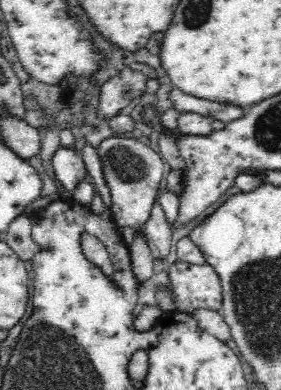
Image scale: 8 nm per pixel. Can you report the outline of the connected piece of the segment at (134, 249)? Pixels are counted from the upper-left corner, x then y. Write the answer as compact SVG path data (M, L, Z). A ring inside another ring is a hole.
M109 137L97 147L102 163L104 181L112 196L111 210L118 229L131 229L135 233L134 242L128 247L130 262L138 283L147 282L152 275L155 258L151 253L144 228L149 223L151 213L158 199L158 189L164 177L165 161L156 151L136 138Z

